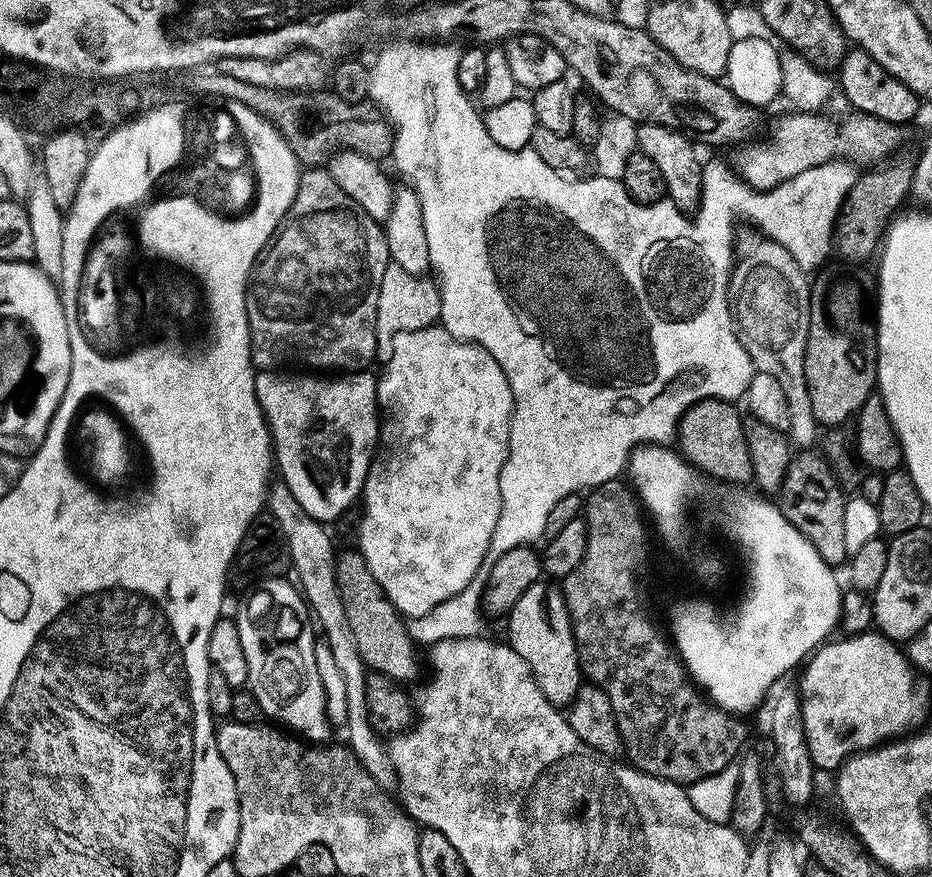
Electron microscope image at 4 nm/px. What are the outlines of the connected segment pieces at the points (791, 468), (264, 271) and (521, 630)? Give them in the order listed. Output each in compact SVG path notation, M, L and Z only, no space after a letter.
M816 450L799 451L790 461L778 491L778 506L784 517L818 550L823 560L833 566L843 565L848 553L842 517L845 495L824 460Z
M312 166L300 173L300 188L296 191L294 202L290 206L290 210L280 219L280 226L276 233L272 235L272 239L268 241L268 245L264 247L264 251L260 254L260 259L256 262L256 267L252 269L252 275L248 282L248 297L246 298L246 318L248 319L248 328L252 332L252 366L257 370L280 370L285 366L296 366L292 364L305 364L308 370L339 370L341 373L347 374L357 370L364 370L369 367L368 363L376 360L376 315L378 314L378 290L382 286L382 274L388 269L390 257L388 254L388 240L384 237L383 227L377 220L372 218L346 191L339 188L337 182L331 177L331 174L320 166Z
M546 580L533 583L510 609L506 621L506 642L530 666L546 700L559 708L569 707L583 685L584 676L580 671L576 639L569 611L566 610L563 589Z

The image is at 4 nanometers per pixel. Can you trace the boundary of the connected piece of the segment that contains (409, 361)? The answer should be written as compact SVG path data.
M442 326L423 328L422 330L406 330L392 339L392 357L390 362L382 365L376 381L376 406L380 414L380 438L378 454L373 455L372 465L366 474L366 482L362 493L364 504L364 521L360 524L360 544L358 551L364 556L378 585L388 596L390 602L404 618L423 618L434 609L454 600L465 586L477 579L480 563L486 560L488 543L492 541L494 526L498 526L500 513L500 475L502 466L508 457L508 427L512 425L512 391L510 382L506 382L506 374L490 358L486 350L477 344L454 338Z

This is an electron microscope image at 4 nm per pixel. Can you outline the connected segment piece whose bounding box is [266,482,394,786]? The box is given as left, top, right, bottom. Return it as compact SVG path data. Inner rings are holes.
M283 482L273 483L269 487L266 508L269 513L272 511L272 516L276 519L277 526L280 527L279 535L289 544L292 568L295 574L297 572L300 575L298 587L304 602L308 605L323 639L328 641L334 654L335 665L338 666L343 683L346 685L347 747L352 749L352 753L360 759L362 766L376 779L377 784L391 785L394 773L385 741L371 728L370 718L367 717L366 684L369 673L358 652L354 636L350 632L345 607L342 604L342 594L339 593L338 582L335 580L338 548L332 545L332 536L324 529L327 527L321 521L310 518L310 514L306 514L306 510L298 506L298 498L290 494L290 490Z

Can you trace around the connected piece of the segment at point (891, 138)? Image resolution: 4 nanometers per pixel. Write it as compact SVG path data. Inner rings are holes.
M794 110L780 117L772 126L766 140L752 140L733 147L728 155L733 171L751 188L766 191L776 188L801 173L817 168L835 158L847 160L856 166L876 166L889 159L902 140L903 129L884 119L865 112L852 112L838 126L837 122L820 112Z

